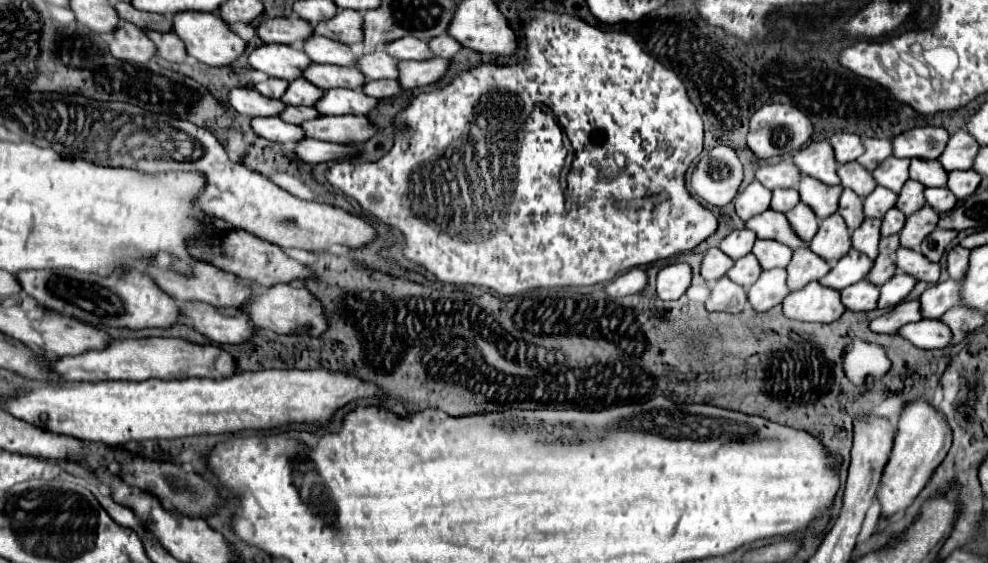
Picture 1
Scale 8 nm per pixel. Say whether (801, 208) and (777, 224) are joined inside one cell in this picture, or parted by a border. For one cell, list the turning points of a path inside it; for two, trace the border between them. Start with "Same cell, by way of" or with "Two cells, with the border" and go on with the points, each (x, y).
Two cells, with the border (786, 214), (788, 226), (790, 226), (792, 232), (795, 232), (795, 235), (801, 241), (805, 241), (805, 243), (808, 244)

